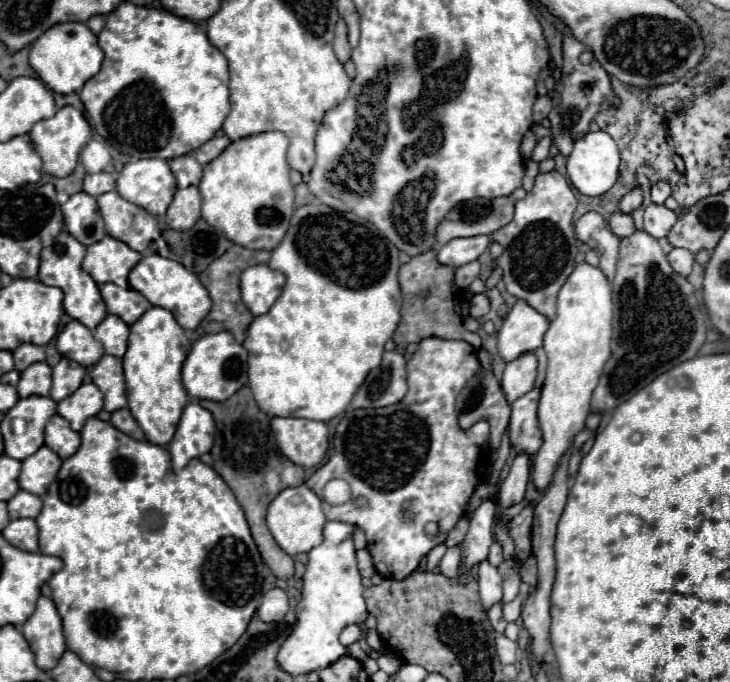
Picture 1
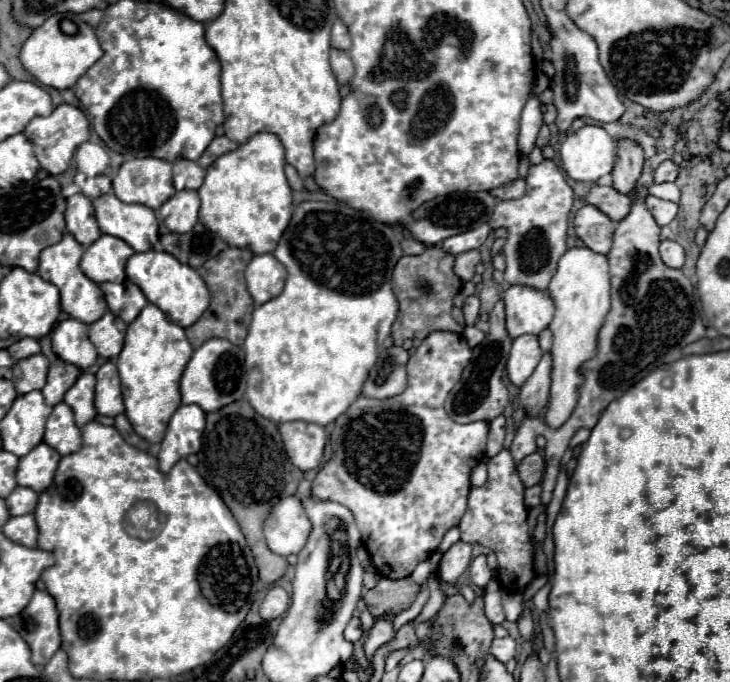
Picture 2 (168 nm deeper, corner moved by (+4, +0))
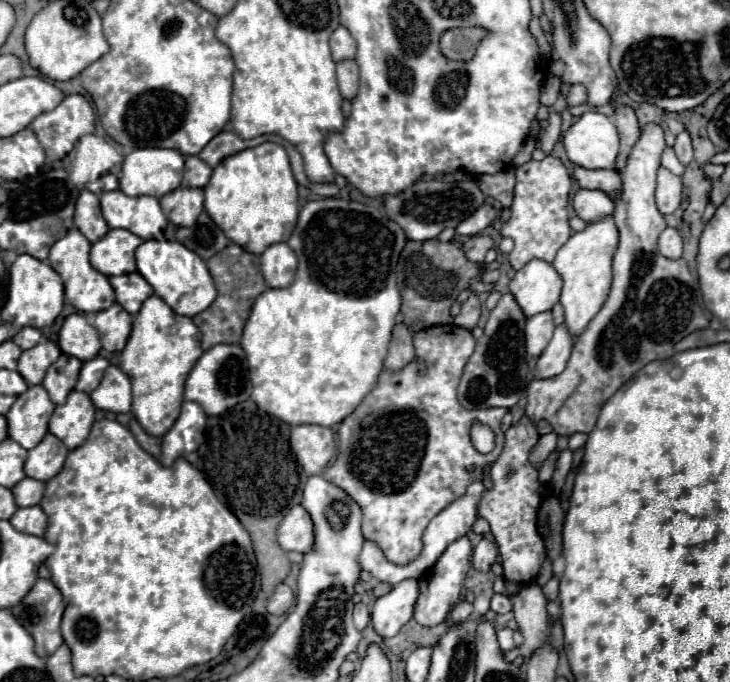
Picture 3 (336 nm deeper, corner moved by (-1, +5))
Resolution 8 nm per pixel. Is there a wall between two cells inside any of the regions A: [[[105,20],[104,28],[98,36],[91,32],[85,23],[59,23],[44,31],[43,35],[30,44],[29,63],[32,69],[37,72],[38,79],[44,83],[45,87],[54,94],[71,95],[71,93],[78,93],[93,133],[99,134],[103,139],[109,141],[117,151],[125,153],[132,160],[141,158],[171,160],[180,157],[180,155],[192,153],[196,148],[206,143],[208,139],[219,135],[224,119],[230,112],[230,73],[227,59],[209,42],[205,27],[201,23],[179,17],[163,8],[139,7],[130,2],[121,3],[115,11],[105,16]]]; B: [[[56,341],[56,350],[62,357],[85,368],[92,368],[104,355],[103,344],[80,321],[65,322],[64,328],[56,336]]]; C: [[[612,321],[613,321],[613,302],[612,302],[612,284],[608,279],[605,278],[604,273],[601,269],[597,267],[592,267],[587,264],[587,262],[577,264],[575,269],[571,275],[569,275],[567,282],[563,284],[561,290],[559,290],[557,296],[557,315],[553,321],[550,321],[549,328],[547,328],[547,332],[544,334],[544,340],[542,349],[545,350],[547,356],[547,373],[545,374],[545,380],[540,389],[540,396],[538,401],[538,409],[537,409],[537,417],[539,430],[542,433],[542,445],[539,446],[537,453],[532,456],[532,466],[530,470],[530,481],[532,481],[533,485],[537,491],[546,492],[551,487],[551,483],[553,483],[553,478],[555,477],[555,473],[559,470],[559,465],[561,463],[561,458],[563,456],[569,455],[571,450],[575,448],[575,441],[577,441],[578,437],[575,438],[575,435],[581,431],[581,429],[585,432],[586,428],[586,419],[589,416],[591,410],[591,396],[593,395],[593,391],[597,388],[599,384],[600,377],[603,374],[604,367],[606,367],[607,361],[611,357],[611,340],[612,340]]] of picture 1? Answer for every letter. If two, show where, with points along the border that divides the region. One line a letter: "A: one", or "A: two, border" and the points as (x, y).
A: two, border (98, 36), (98, 46), (103, 53), (101, 66), (77, 92)
B: one
C: one

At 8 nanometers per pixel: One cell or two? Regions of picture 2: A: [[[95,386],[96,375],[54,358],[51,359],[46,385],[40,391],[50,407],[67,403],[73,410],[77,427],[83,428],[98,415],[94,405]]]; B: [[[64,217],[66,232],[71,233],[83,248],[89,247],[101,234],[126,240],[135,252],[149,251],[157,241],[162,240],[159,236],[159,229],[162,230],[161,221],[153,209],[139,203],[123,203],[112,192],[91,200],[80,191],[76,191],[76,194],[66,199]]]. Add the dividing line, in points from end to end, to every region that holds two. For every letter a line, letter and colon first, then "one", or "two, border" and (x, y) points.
A: two, border (81, 371), (74, 383), (64, 394), (64, 401)
B: two, border (92, 200), (94, 217), (102, 233)

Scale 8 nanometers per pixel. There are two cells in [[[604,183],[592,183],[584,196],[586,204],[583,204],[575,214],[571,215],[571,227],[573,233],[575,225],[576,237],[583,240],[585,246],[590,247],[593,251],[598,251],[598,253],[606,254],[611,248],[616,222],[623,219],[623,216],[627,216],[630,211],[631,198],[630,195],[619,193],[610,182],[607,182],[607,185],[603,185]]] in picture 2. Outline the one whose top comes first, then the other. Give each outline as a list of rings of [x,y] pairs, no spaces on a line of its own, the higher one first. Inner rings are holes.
[[[607,182],[607,185],[603,185],[604,183],[592,183],[589,191],[584,196],[585,202],[595,205],[610,219],[619,222],[630,211],[630,195],[619,193],[610,182]]]
[[[586,203],[571,215],[572,233],[574,225],[577,239],[583,240],[585,246],[598,253],[608,253],[615,233],[616,221],[610,219],[595,205]]]

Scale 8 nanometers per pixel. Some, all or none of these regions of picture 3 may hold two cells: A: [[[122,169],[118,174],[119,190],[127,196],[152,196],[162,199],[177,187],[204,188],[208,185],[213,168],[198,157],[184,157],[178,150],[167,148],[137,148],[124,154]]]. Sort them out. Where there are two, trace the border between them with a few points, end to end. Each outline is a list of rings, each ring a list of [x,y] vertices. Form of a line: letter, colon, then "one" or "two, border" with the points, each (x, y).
A: two, border (185, 157), (183, 171), (182, 185)

